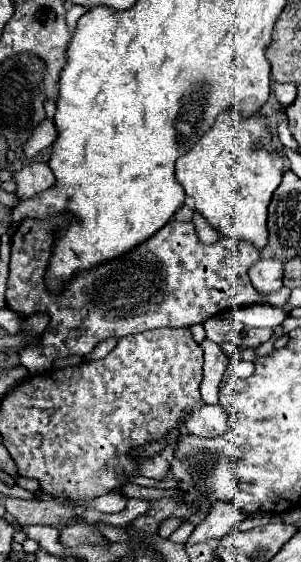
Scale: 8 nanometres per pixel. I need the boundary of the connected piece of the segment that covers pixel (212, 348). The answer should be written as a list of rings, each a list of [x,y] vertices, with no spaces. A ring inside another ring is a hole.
[[[204,339],[202,349],[204,349],[204,379],[200,385],[200,393],[202,393],[204,403],[218,405],[218,387],[228,367],[228,359],[222,353],[220,345],[214,341]]]

